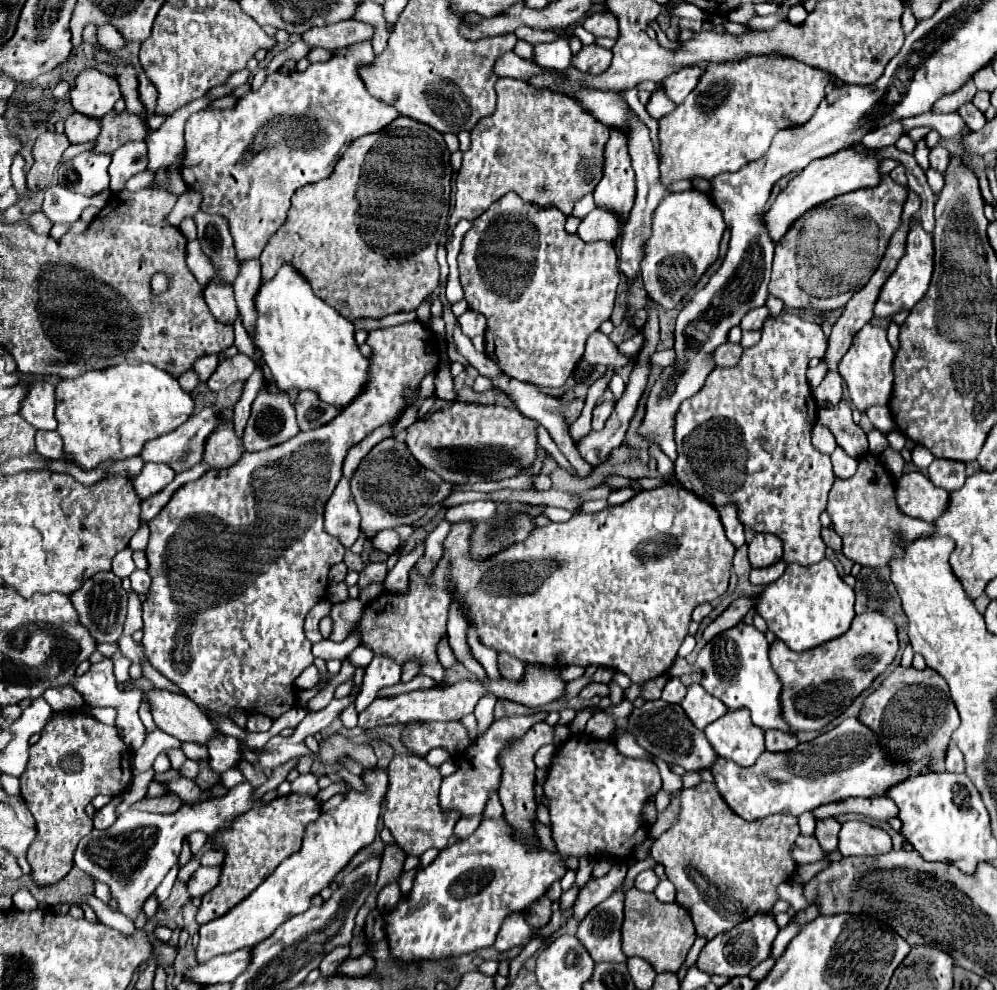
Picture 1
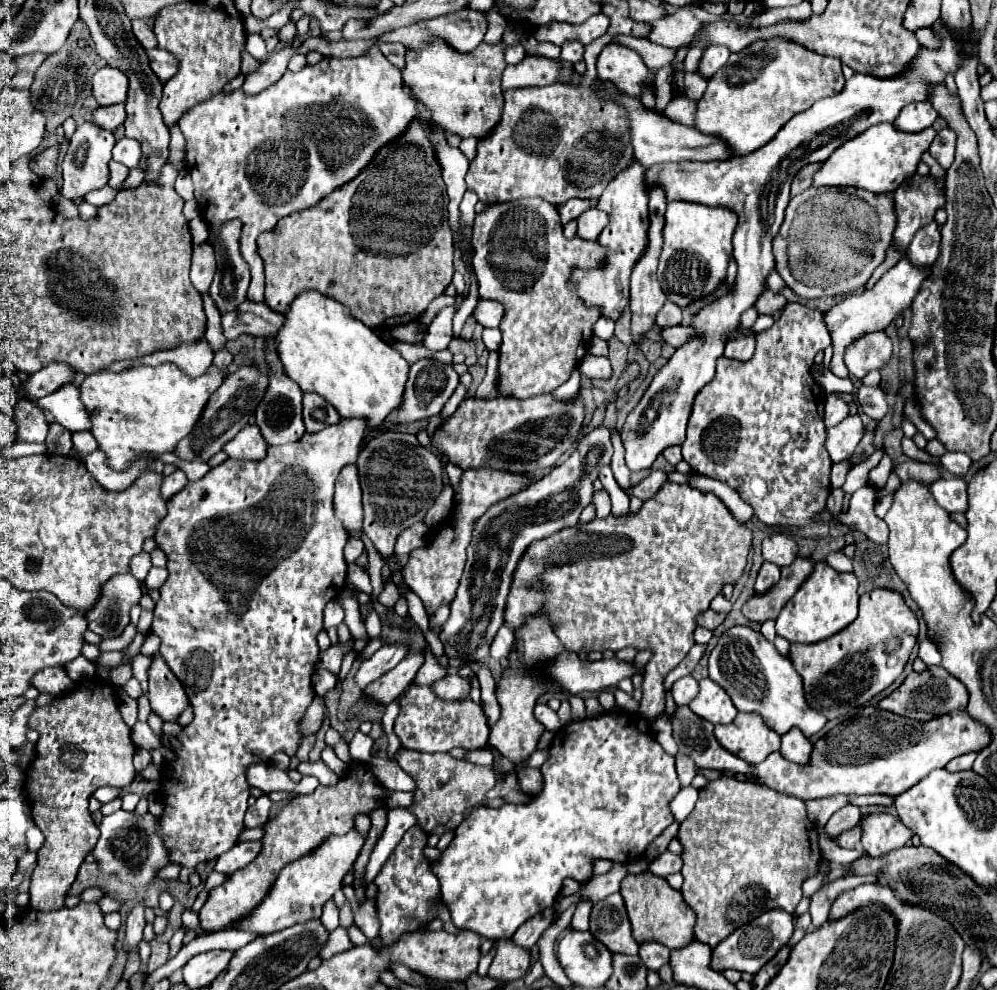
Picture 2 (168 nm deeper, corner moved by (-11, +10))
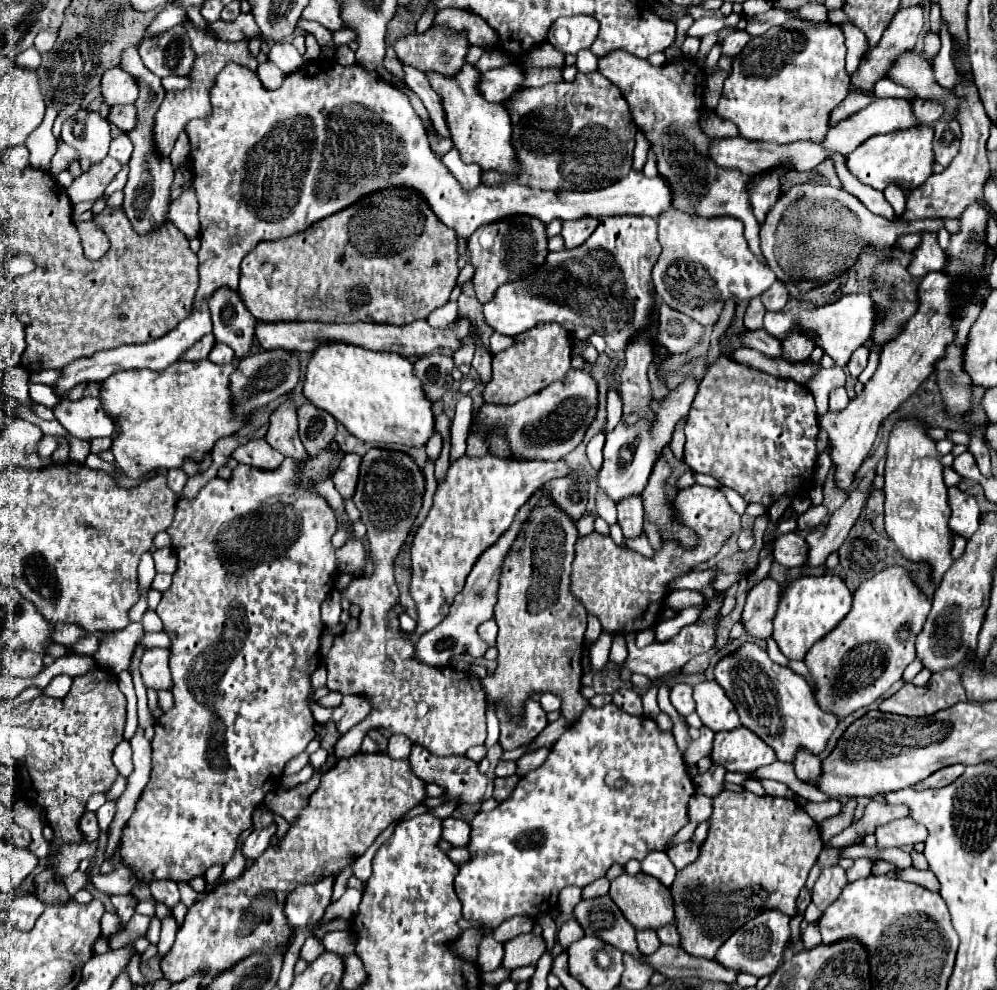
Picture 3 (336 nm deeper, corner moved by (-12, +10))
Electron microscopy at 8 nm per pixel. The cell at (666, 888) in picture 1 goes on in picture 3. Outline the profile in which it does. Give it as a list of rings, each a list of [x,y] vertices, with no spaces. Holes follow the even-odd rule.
[[[655,852],[655,854],[647,854],[647,858],[641,862],[641,872],[659,878],[659,882],[663,886],[671,886],[671,882],[675,880],[675,866],[669,860],[667,852]]]

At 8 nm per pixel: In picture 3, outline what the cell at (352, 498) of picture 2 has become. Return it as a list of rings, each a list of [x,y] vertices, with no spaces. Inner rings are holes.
[[[345,454],[337,472],[333,474],[333,482],[335,488],[339,490],[339,494],[343,498],[351,498],[355,494],[355,486],[357,486],[357,474],[359,474],[359,464],[361,464],[361,456],[357,454]]]

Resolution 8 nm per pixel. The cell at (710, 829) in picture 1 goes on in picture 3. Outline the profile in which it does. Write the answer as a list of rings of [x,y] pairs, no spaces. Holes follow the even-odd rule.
[[[723,790],[717,798],[713,798],[713,814],[709,822],[711,828],[707,840],[701,846],[701,856],[693,864],[679,870],[675,882],[669,888],[675,906],[677,930],[681,934],[679,946],[687,954],[703,958],[713,958],[719,946],[733,934],[733,930],[741,928],[747,920],[765,910],[779,908],[783,914],[795,916],[799,890],[803,888],[811,866],[823,850],[819,826],[801,806],[785,798],[759,798],[751,792]]]

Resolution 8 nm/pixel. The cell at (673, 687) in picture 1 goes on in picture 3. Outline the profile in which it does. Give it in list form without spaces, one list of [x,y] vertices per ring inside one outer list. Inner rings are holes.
[[[677,684],[671,690],[671,704],[681,716],[689,716],[695,712],[695,702],[693,702],[693,688],[687,684]]]

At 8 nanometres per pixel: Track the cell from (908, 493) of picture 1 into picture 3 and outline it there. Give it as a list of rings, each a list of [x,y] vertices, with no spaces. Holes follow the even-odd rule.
[[[949,488],[949,504],[951,504],[951,522],[949,530],[955,536],[971,538],[979,528],[979,506],[977,500],[959,488]]]

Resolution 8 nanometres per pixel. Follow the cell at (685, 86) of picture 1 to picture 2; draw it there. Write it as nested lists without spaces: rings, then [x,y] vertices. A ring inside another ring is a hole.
[[[724,46],[706,48],[698,64],[698,74],[702,74],[704,78],[712,78],[712,74],[716,74],[716,70],[720,70],[720,66],[726,64],[728,56],[730,56],[730,50]]]

